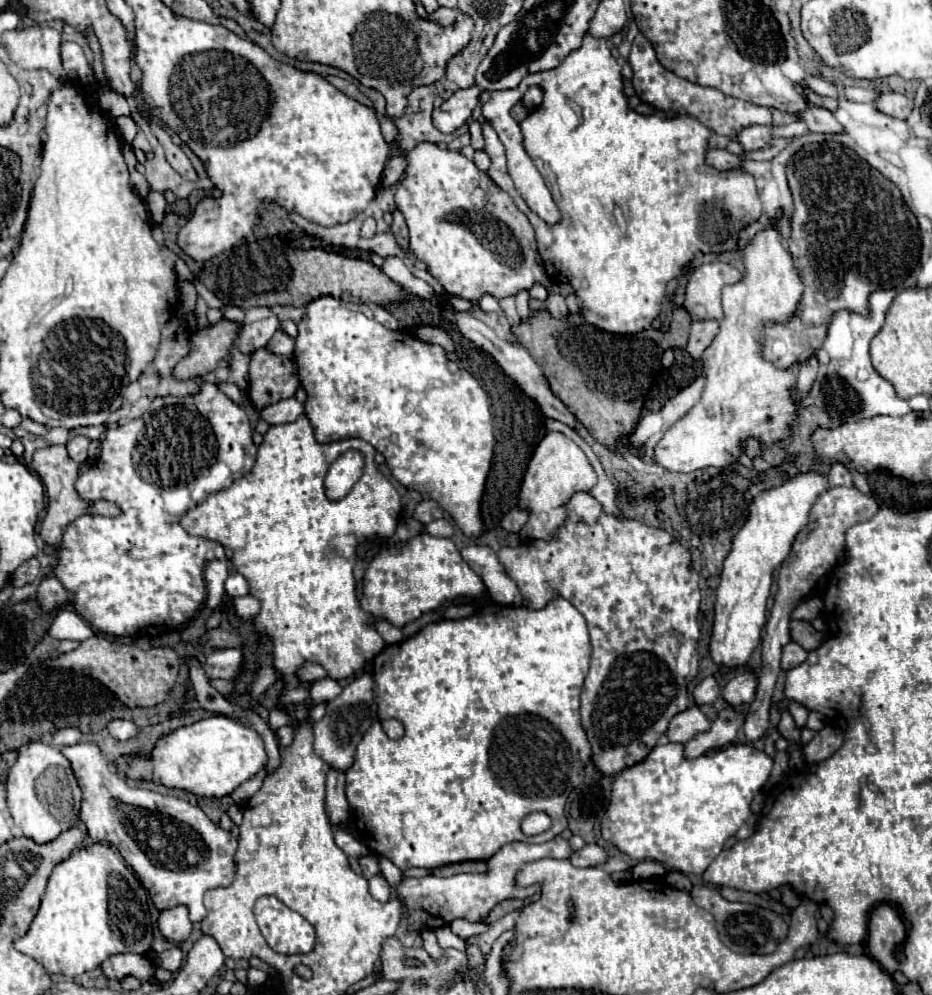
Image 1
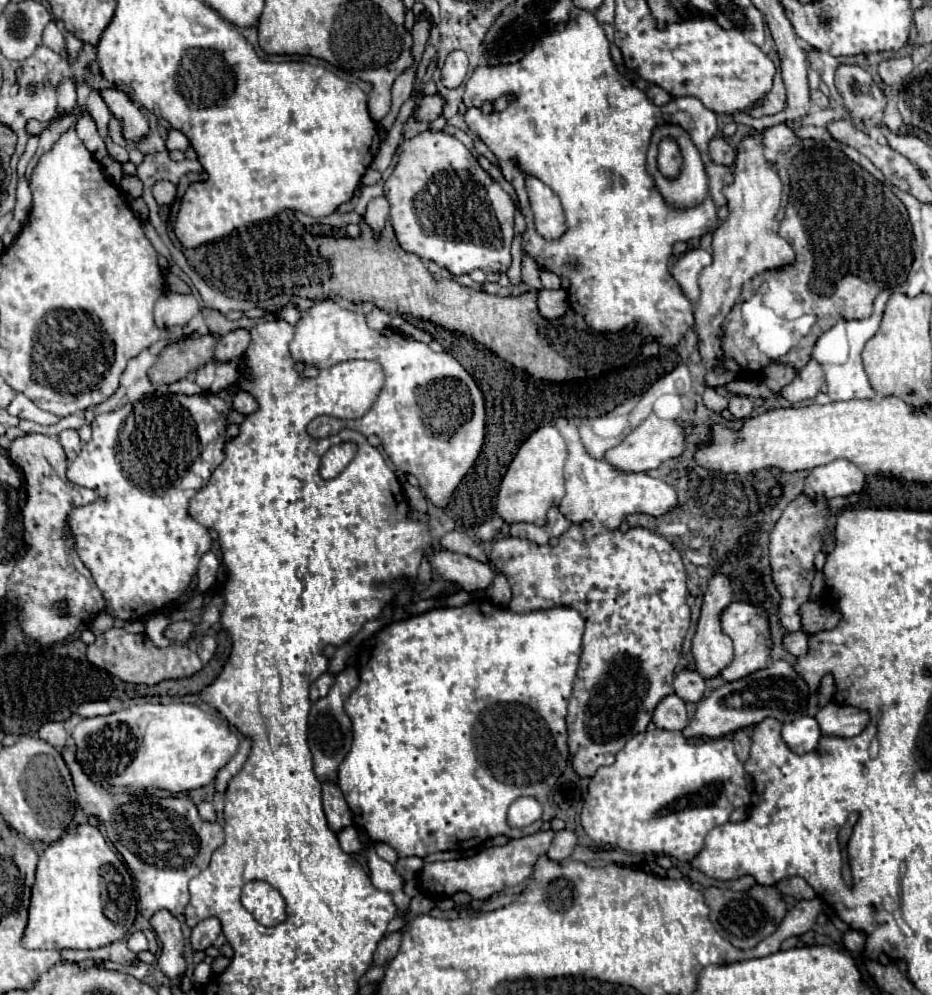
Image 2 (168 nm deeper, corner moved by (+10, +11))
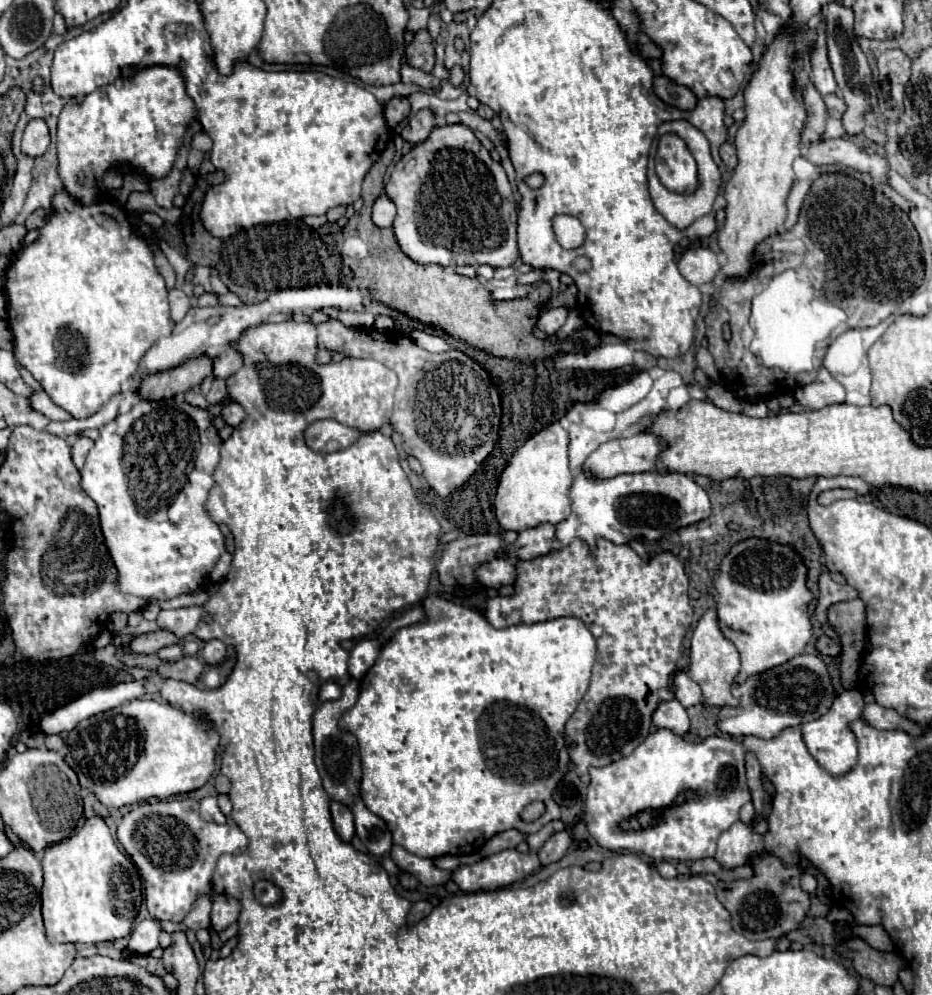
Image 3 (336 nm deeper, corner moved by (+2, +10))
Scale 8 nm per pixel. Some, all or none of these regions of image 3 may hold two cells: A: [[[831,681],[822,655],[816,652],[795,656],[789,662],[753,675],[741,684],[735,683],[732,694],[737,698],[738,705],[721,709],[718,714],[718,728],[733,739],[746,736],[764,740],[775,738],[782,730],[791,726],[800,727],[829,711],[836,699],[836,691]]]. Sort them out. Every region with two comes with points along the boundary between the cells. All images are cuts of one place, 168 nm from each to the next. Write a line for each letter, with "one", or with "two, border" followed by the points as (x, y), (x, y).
A: one

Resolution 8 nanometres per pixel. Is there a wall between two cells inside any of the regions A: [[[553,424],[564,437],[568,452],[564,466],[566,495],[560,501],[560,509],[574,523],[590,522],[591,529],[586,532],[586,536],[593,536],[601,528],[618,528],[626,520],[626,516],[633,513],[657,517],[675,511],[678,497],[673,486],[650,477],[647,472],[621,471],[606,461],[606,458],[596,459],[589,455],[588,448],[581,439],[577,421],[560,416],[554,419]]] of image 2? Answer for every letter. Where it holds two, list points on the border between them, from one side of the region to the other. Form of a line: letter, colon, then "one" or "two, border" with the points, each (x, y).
A: one

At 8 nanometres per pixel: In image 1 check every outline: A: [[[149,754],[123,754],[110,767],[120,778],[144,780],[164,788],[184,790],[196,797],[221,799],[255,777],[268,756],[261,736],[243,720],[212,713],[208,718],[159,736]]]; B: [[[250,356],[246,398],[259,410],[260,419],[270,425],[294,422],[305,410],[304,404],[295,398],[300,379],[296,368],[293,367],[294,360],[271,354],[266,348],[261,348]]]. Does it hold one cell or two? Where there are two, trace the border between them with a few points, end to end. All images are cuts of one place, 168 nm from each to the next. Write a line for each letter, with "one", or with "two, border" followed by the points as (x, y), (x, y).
A: one
B: two, border (294, 396), (292, 395), (273, 404), (265, 405), (259, 410)

